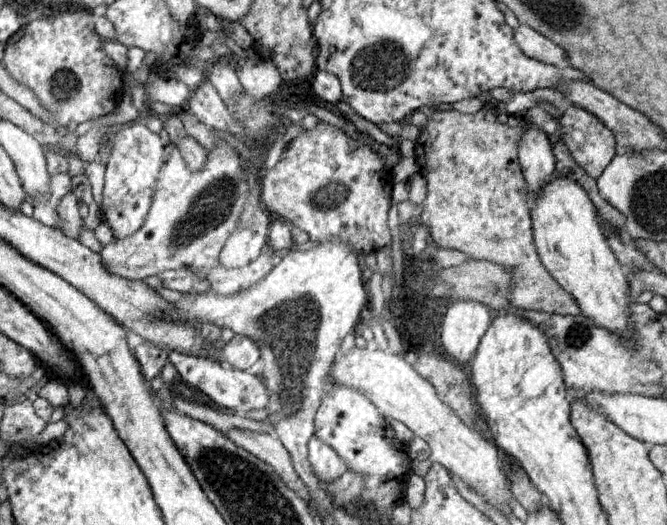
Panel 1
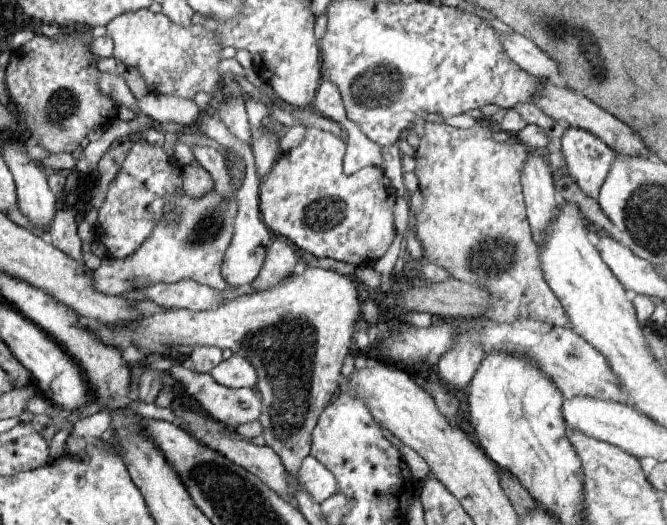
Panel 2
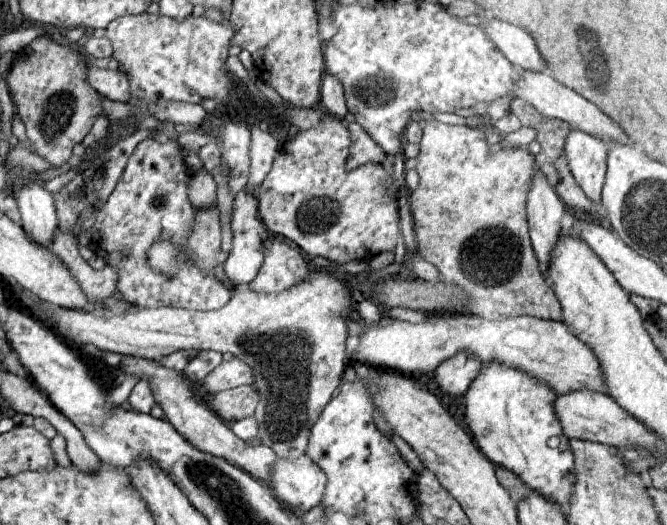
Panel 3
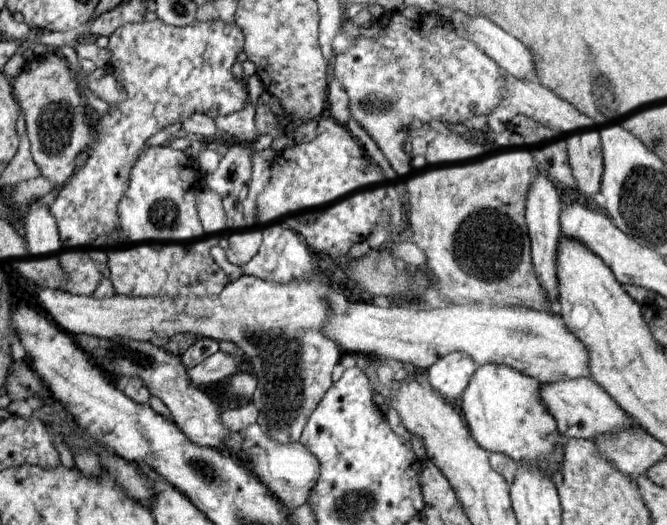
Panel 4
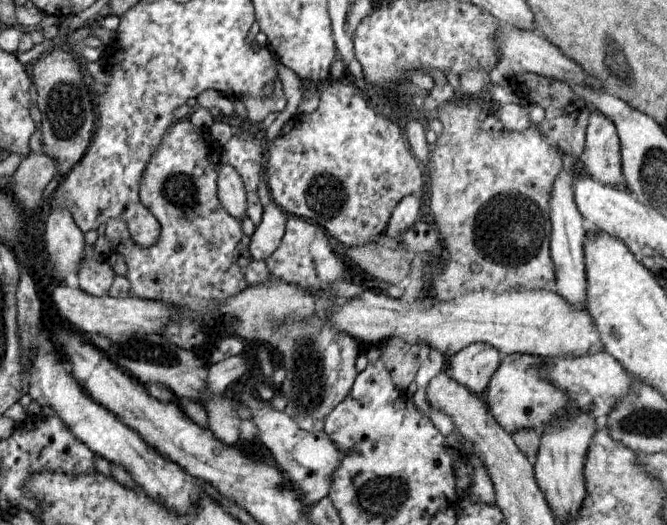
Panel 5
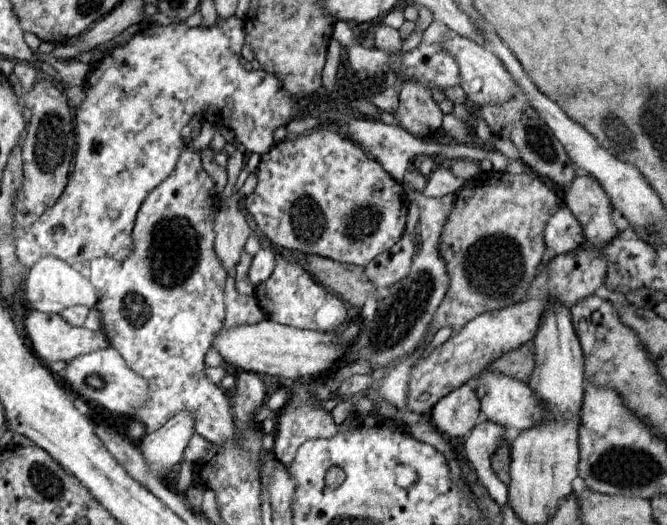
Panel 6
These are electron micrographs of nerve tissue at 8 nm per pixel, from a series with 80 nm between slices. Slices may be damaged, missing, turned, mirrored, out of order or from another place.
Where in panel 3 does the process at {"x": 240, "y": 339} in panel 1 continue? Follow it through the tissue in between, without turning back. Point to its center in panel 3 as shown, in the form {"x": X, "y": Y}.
{"x": 228, "y": 376}

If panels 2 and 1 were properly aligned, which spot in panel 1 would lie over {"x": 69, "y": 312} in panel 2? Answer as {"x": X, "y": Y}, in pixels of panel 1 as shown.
{"x": 69, "y": 296}

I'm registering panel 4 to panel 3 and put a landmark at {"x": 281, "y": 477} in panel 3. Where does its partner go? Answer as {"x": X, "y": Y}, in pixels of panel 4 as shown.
{"x": 279, "y": 468}

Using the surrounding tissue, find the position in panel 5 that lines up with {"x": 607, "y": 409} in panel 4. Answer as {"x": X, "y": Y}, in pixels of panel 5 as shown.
{"x": 631, "y": 386}

